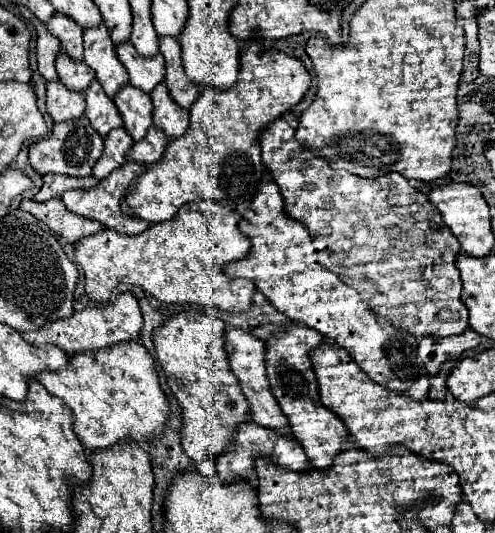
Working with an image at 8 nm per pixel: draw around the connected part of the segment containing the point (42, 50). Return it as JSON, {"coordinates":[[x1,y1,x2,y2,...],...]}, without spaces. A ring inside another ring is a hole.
{"coordinates":[[35,16,31,18,35,30,37,30,37,62,39,62,39,72,43,74,43,78,47,82,57,78,55,72,55,56,59,54,61,46,59,40,47,30,47,26,43,22,39,22]]}

